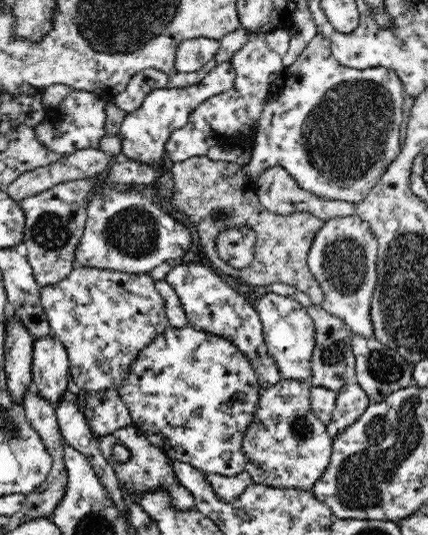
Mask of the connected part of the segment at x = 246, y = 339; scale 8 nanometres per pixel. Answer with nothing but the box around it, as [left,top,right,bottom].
[165,259,281,388]

